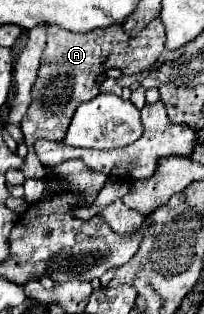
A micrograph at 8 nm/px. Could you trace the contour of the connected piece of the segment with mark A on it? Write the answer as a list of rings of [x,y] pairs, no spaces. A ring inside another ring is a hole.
[[[154,18],[138,36],[128,36],[122,24],[114,24],[108,28],[96,28],[90,32],[70,32],[60,26],[48,28],[48,44],[44,50],[40,74],[34,86],[32,104],[22,118],[22,132],[24,142],[28,146],[28,156],[24,158],[24,164],[20,172],[24,176],[32,178],[48,178],[48,168],[40,166],[36,154],[34,154],[34,142],[38,138],[64,138],[64,130],[68,128],[68,122],[80,102],[92,100],[98,96],[98,84],[96,78],[104,74],[110,68],[122,70],[122,74],[138,74],[142,70],[148,70],[156,58],[164,50],[164,24],[160,18]]]

